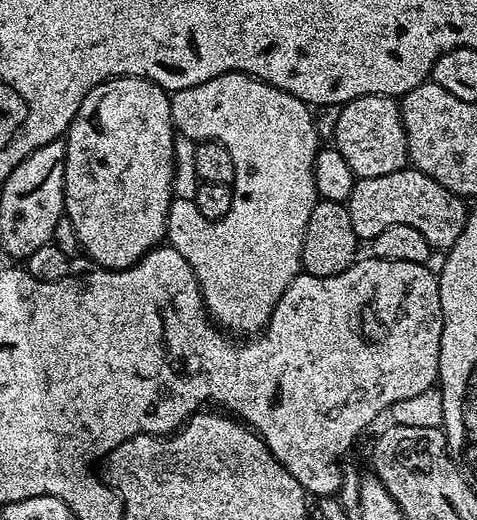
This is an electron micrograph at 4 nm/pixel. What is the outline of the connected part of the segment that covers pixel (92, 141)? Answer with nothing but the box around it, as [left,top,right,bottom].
[63,77,175,269]

